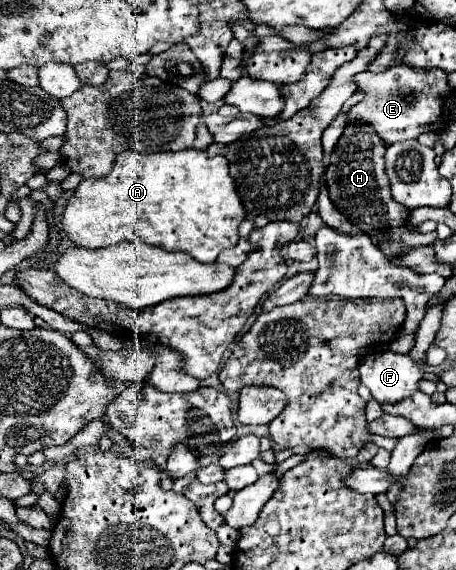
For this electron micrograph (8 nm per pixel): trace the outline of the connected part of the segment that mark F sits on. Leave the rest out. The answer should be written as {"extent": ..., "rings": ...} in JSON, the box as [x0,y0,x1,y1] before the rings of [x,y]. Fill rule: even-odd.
{"extent":[359,350,421,404],"rings":[[[389,350],[373,354],[359,364],[359,382],[369,388],[379,404],[395,404],[409,398],[421,378],[421,368],[409,356]]]}

